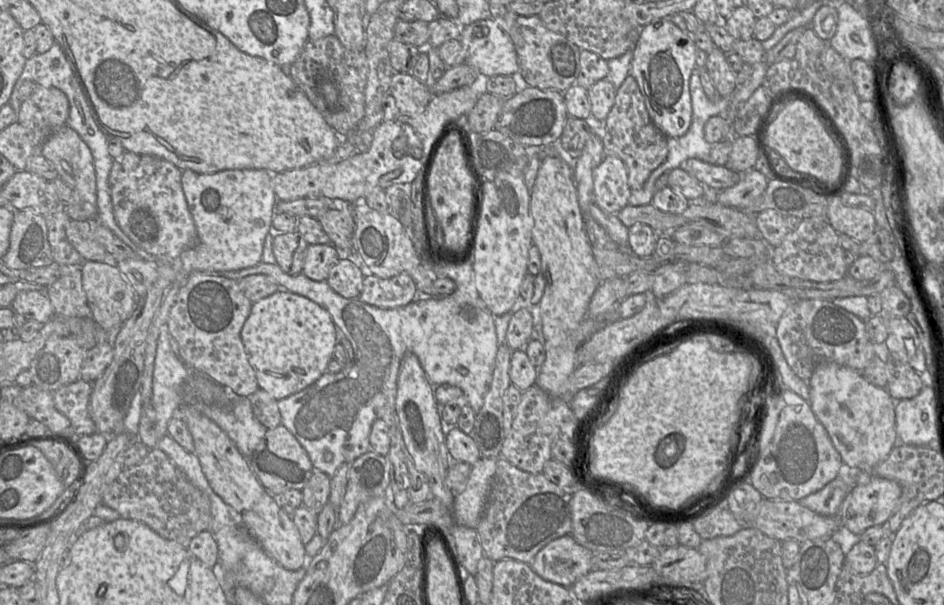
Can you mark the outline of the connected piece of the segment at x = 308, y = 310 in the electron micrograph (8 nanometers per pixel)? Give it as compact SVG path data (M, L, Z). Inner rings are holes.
M286 290L252 303L241 339L259 388L276 400L302 391L327 372L337 344L330 314L313 301Z

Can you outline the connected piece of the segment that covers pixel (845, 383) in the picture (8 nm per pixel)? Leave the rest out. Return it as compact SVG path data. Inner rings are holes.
M835 362L819 363L807 382L811 408L848 467L872 470L899 443L895 420L896 401L886 388L872 384L861 372Z

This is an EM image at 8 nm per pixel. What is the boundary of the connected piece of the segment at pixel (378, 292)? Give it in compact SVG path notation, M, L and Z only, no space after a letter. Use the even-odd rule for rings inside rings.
M406 273L384 279L365 276L358 300L381 309L392 309L410 304L419 291L413 279Z

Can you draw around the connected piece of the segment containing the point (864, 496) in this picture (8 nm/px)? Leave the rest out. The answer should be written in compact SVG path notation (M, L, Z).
M872 476L869 482L858 484L844 499L838 511L842 526L854 534L861 535L872 526L883 525L895 513L902 495L901 486L893 481Z

